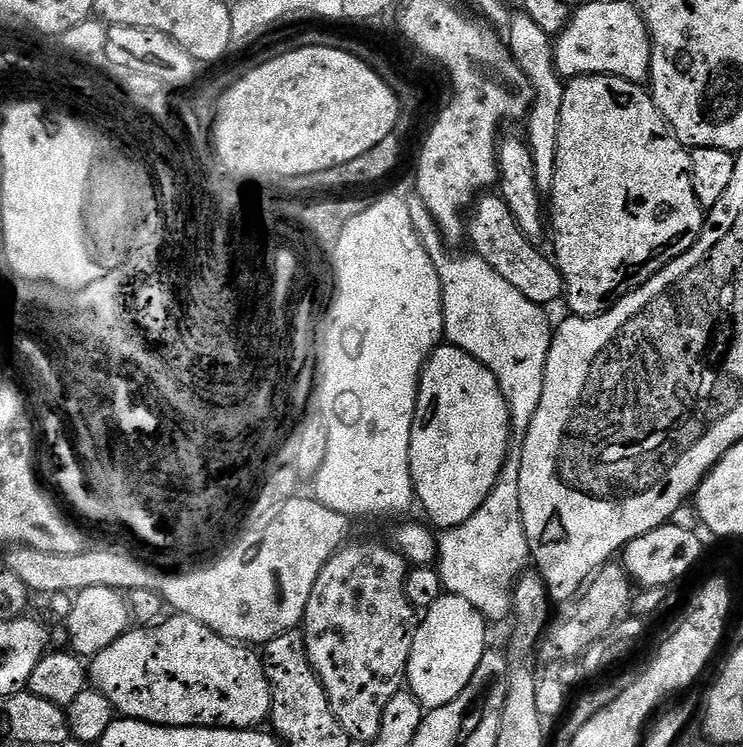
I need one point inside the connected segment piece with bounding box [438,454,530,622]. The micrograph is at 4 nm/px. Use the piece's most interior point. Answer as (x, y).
(481, 560)

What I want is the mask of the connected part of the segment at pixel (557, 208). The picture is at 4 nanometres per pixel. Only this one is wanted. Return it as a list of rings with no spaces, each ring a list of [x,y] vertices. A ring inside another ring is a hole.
[[[578,76],[569,79],[564,86],[564,101],[562,102],[562,114],[560,115],[560,125],[558,126],[558,158],[556,159],[556,169],[554,170],[554,182],[552,183],[552,190],[550,193],[552,199],[552,208],[550,204],[550,240],[552,236],[552,248],[556,251],[554,255],[554,263],[559,268],[562,278],[564,279],[564,295],[562,297],[563,303],[568,303],[568,312],[574,316],[599,316],[601,312],[611,308],[616,301],[620,300],[626,294],[630,294],[634,289],[640,288],[650,278],[654,278],[654,274],[658,274],[664,267],[669,264],[674,258],[678,258],[682,254],[686,254],[686,250],[690,250],[694,246],[694,242],[698,242],[700,232],[704,228],[704,221],[706,219],[705,209],[700,207],[698,198],[694,194],[694,186],[690,178],[690,151],[685,145],[680,143],[680,140],[672,133],[671,128],[668,127],[667,122],[664,121],[664,115],[656,108],[647,87],[635,84],[629,80],[623,80],[617,76]]]

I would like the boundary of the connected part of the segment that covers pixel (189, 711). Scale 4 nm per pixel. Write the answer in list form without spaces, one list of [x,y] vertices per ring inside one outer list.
[[[173,615],[166,622],[154,623],[151,626],[136,626],[128,630],[124,635],[117,638],[110,646],[90,660],[90,684],[96,688],[101,696],[105,696],[112,703],[113,709],[121,717],[129,720],[141,720],[147,724],[157,724],[163,728],[238,728],[241,730],[256,730],[260,724],[272,715],[272,699],[270,698],[270,686],[266,682],[264,673],[264,662],[259,655],[256,656],[251,647],[235,643],[222,638],[214,630],[202,626],[202,622],[194,622],[194,618]]]

